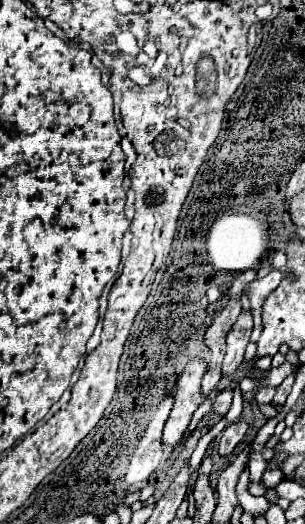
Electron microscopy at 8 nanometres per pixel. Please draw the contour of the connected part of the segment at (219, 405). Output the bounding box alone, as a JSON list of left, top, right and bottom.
[214,387,232,417]

